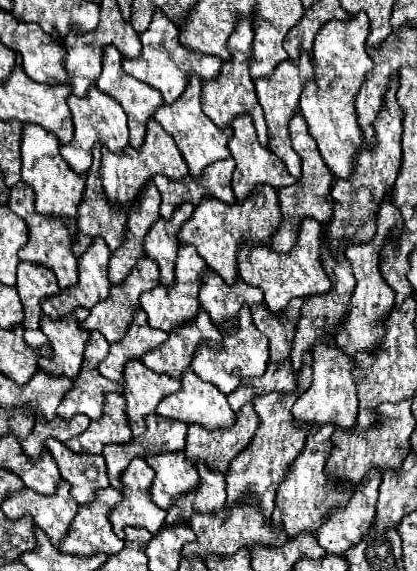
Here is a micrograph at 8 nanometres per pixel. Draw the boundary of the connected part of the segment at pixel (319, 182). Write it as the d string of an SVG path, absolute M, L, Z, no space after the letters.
M297 114L295 120L289 122L289 132L291 132L291 140L293 140L293 148L295 152L301 156L301 164L303 164L303 176L301 180L297 180L293 186L281 188L279 194L279 204L281 204L281 212L283 212L283 222L277 230L277 234L271 238L271 248L275 248L275 252L279 254L287 254L291 252L291 248L295 248L295 240L299 234L299 224L303 218L315 218L319 224L329 224L329 220L333 218L333 196L331 196L331 186L335 182L333 172L327 168L327 164L323 162L315 140L309 136L307 132L307 124L303 122L303 116Z

